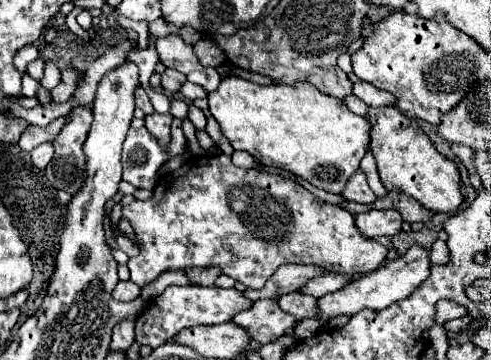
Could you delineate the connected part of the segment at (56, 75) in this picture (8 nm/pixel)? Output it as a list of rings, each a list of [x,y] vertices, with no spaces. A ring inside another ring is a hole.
[[[47,61],[47,71],[45,71],[45,79],[41,85],[45,87],[55,87],[61,83],[61,71],[57,69],[57,65],[53,61]]]

